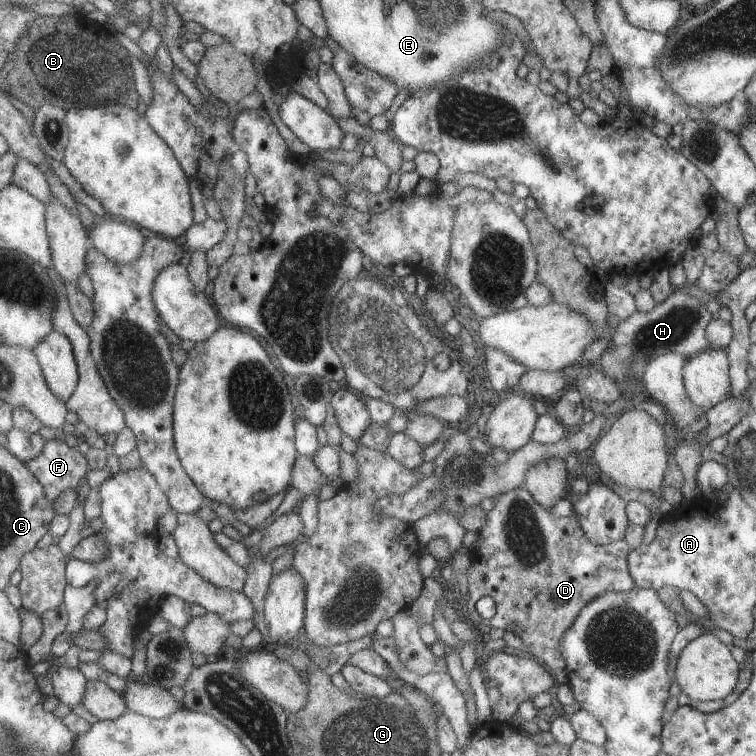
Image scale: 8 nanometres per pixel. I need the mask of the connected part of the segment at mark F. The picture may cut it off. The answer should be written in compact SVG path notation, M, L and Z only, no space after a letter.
M62 437L49 440L43 453L27 464L44 485L45 494L51 501L57 500L69 488L78 491L89 472L85 454L79 452L77 447L71 448Z

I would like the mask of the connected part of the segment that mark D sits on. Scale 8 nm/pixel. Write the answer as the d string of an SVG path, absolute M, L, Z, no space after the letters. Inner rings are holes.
M525 487L515 488L509 492L503 492L499 496L495 496L493 499L494 507L487 514L487 524L485 524L485 530L481 530L481 542L477 548L473 548L469 553L471 554L471 560L473 560L473 566L469 570L468 576L468 594L469 600L465 603L467 608L467 615L471 619L471 622L475 622L477 627L488 632L490 629L500 629L505 631L510 631L514 635L517 635L523 643L522 649L528 653L537 657L537 660L541 660L545 666L548 666L550 671L560 672L564 669L564 656L561 653L561 639L564 638L564 635L568 632L568 629L576 621L580 612L588 605L589 600L596 599L597 596L601 595L601 592L607 592L607 590L613 590L614 592L622 591L627 592L633 588L634 583L631 580L631 576L628 572L628 565L626 562L626 557L629 552L625 540L620 539L619 541L610 542L607 545L599 545L591 540L588 540L588 537L585 535L583 529L580 528L580 525L577 523L577 520L574 517L555 517L552 516L547 510L543 509L537 500L533 497L533 494L529 492ZM484 596L489 596L496 604L496 613L492 619L483 619L481 614L477 612L475 604L477 600L483 598Z

